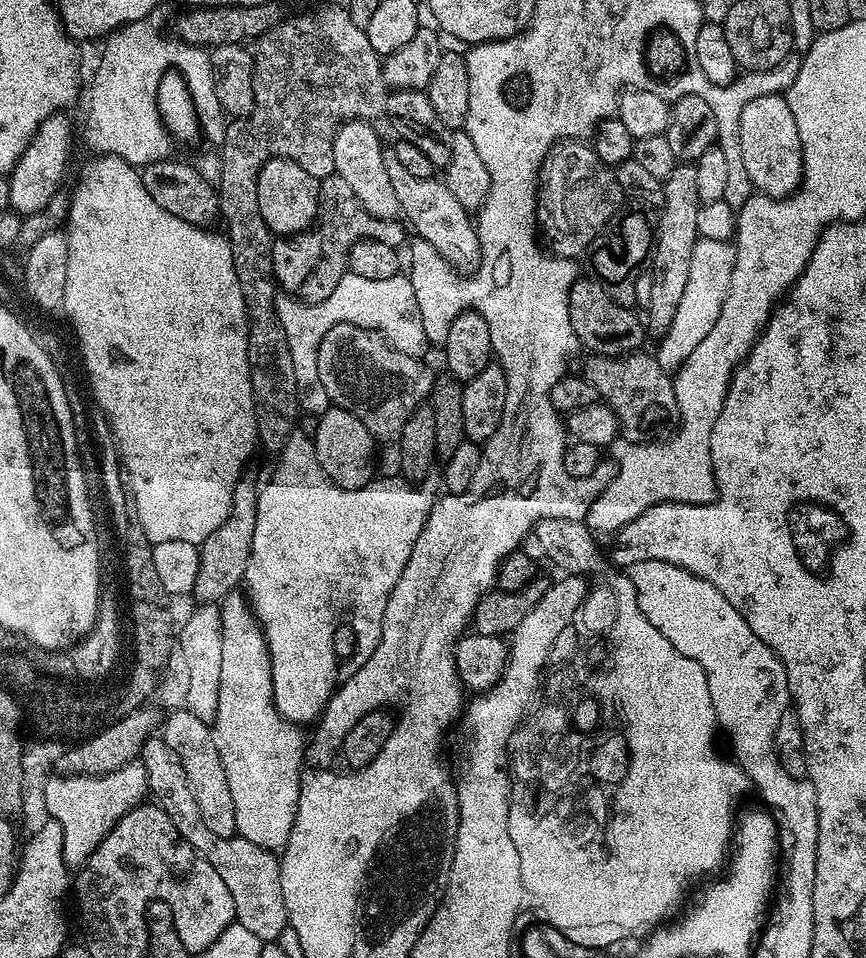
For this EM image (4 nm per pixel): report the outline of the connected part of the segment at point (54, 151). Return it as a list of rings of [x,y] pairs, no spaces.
[[[64,114],[46,118],[46,122],[36,132],[32,145],[20,156],[19,162],[7,177],[10,186],[11,211],[21,216],[32,216],[42,210],[61,191],[64,171],[68,168],[68,159],[72,156],[72,132],[68,129],[68,120]]]

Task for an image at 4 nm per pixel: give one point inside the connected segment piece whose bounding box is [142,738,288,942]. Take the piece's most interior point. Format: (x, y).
(252, 873)

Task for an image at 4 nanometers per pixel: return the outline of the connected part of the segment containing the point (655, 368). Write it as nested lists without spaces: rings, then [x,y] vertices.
[[[637,350],[627,356],[589,355],[584,364],[582,375],[600,391],[600,400],[607,403],[609,408],[616,411],[619,427],[625,441],[637,439],[636,424],[664,424],[668,419],[677,415],[676,395],[672,385],[673,377],[667,372],[655,355],[647,351]]]

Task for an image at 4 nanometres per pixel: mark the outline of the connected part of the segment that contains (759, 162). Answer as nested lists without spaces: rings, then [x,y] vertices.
[[[777,94],[746,102],[738,134],[742,146],[742,162],[746,162],[748,182],[753,189],[773,198],[792,195],[799,188],[800,180],[804,176],[804,163],[798,138],[798,125],[794,122],[794,114],[790,114],[787,99]]]

